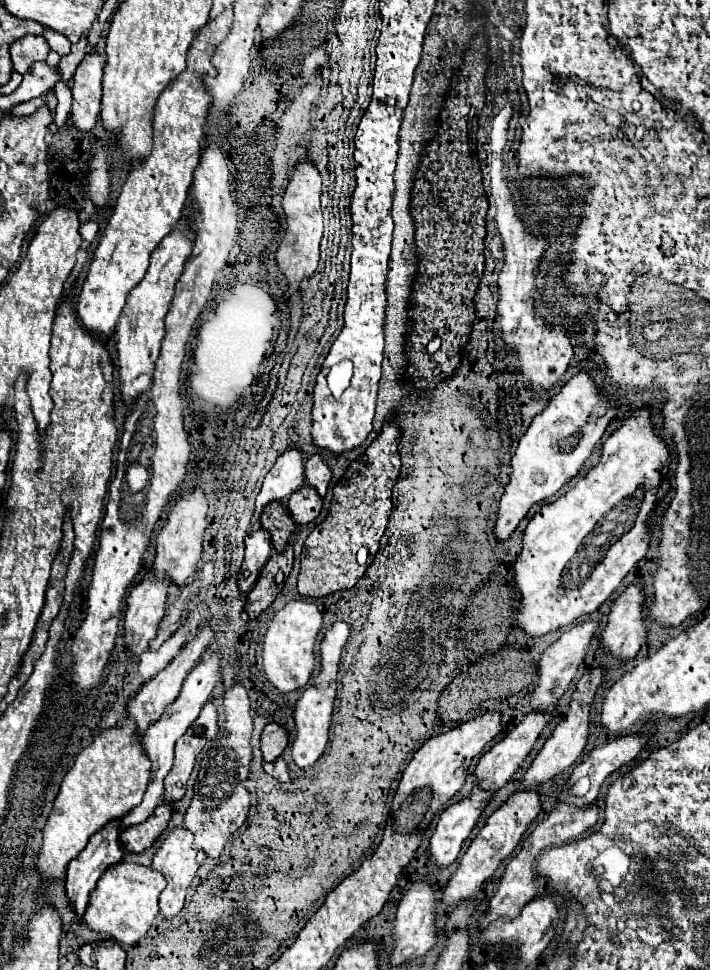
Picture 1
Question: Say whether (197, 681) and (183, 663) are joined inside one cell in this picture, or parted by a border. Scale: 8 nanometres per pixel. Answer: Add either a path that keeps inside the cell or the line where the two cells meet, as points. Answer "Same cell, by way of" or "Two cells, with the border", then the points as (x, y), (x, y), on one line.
Two cells, with the border (158, 719), (165, 713), (165, 709), (178, 698), (184, 680), (192, 671), (192, 668), (204, 658), (206, 653)

